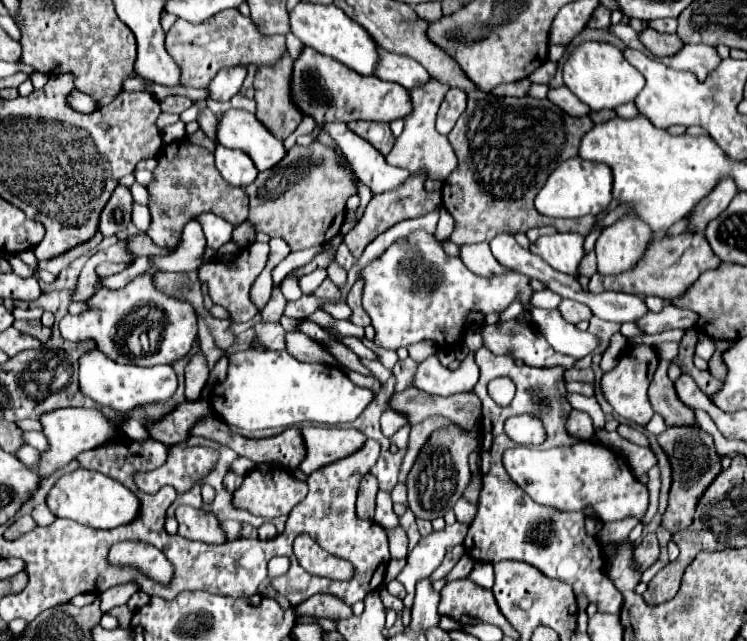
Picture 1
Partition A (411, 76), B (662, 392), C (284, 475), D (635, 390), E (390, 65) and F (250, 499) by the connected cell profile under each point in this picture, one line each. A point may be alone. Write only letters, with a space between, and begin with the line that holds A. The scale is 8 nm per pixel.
A E
B
C F
D

